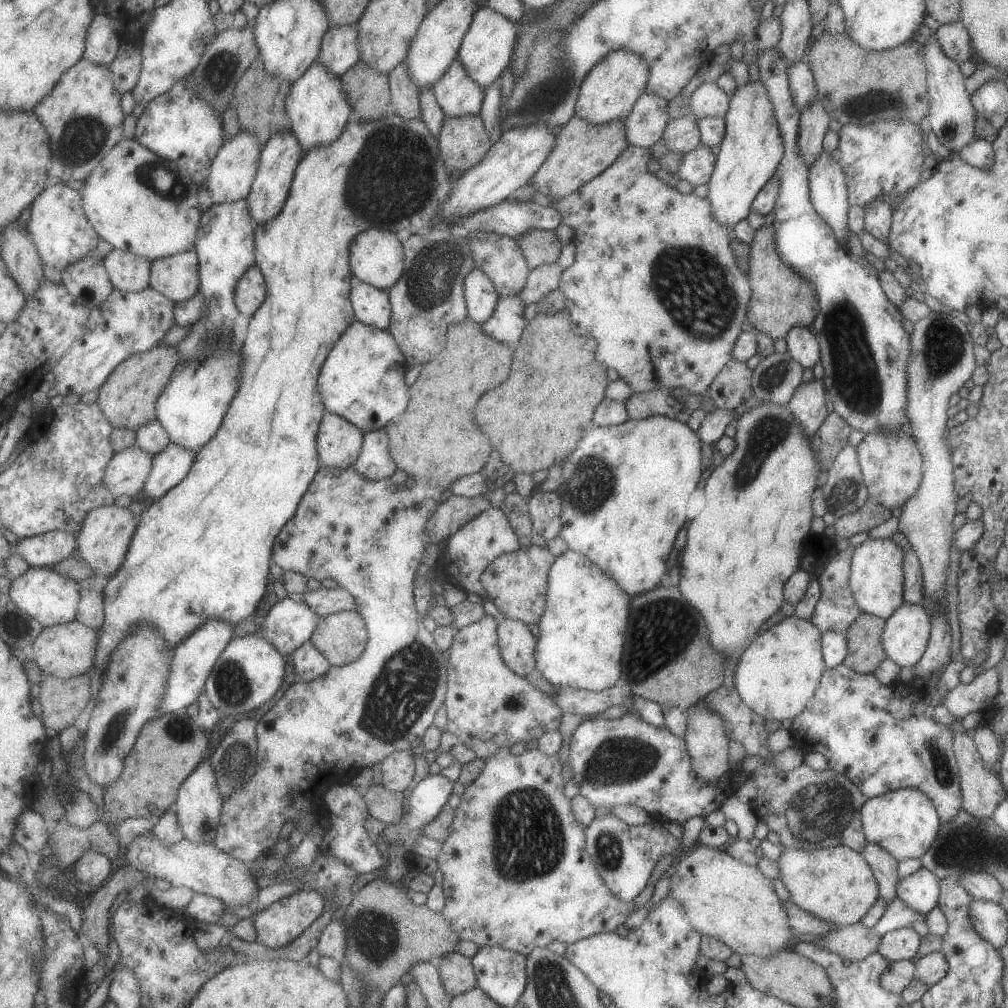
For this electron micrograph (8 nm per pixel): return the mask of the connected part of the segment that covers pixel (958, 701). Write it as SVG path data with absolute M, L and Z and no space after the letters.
M993 667L977 671L970 684L960 683L944 698L944 706L959 721L970 712L987 709L1000 692L1000 670Z

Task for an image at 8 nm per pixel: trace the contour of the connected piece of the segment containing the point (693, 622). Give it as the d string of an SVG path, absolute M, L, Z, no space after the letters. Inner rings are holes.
M654 588L646 594L640 594L640 596L632 596L634 610L630 610L630 634L626 634L626 674L624 675L625 683L623 687L627 691L631 692L632 696L641 696L646 698L646 700L652 700L652 702L657 702L661 707L662 706L676 706L676 708L682 708L682 710L687 711L690 706L694 704L701 703L710 692L714 692L717 688L720 688L724 685L724 673L726 672L726 662L728 662L728 656L722 654L715 650L714 646L708 642L708 628L706 628L706 622L704 618L698 614L698 610L694 610L694 606L690 606L682 594L676 590L676 588Z

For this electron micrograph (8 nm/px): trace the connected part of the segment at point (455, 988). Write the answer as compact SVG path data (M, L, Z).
M460 952L450 953L438 961L444 984L452 997L479 987L474 958Z

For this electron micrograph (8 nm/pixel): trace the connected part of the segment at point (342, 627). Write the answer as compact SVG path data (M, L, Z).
M359 610L334 613L323 617L313 640L333 666L349 665L360 660L370 644L369 623Z

